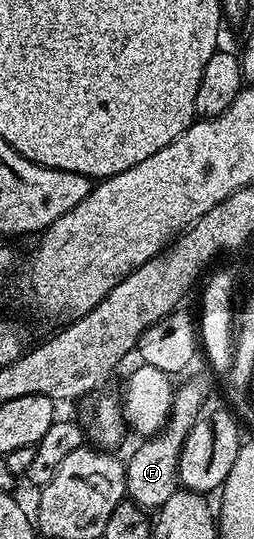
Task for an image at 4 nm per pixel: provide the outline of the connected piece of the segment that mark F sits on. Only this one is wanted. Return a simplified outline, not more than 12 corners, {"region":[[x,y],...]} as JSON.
{"region":[[202,390],[174,391],[170,419],[125,459],[126,498],[157,512],[179,489]]}

